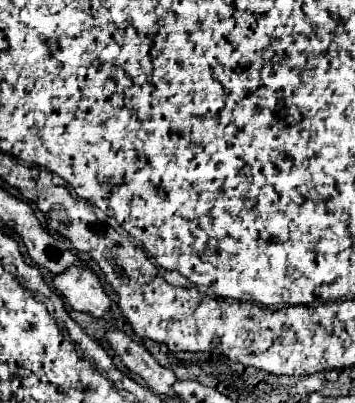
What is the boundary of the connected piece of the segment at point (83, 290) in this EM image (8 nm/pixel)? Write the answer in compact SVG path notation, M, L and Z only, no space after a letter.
M73 266L71 270L55 276L53 284L73 310L87 312L95 318L111 314L111 298L105 294L101 280L91 268Z

